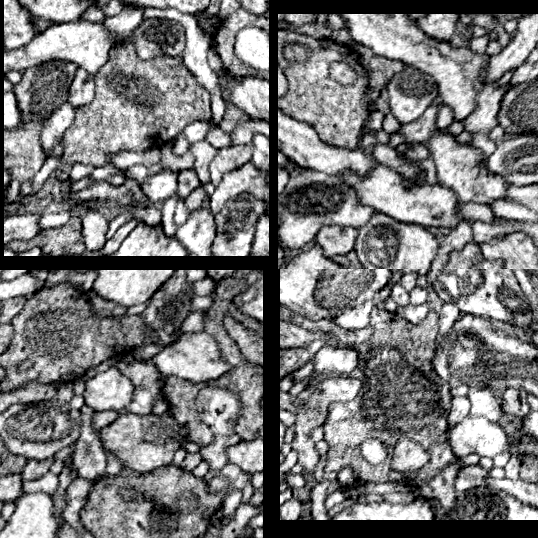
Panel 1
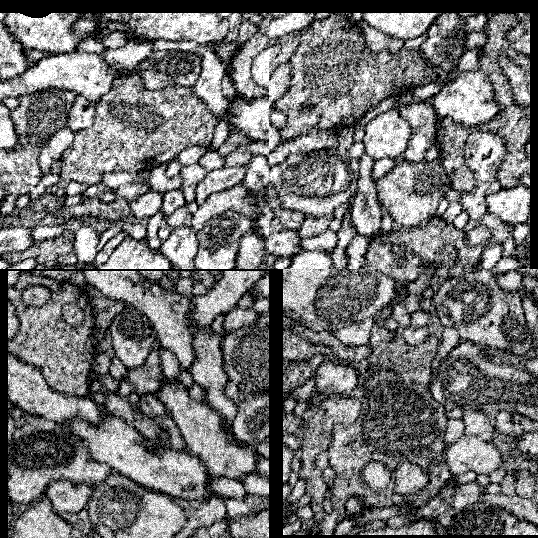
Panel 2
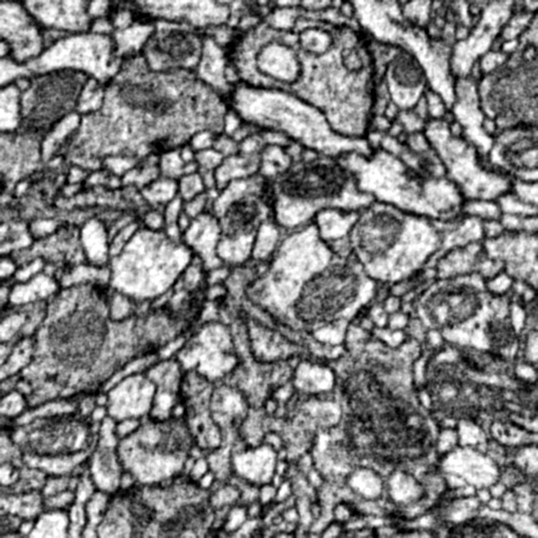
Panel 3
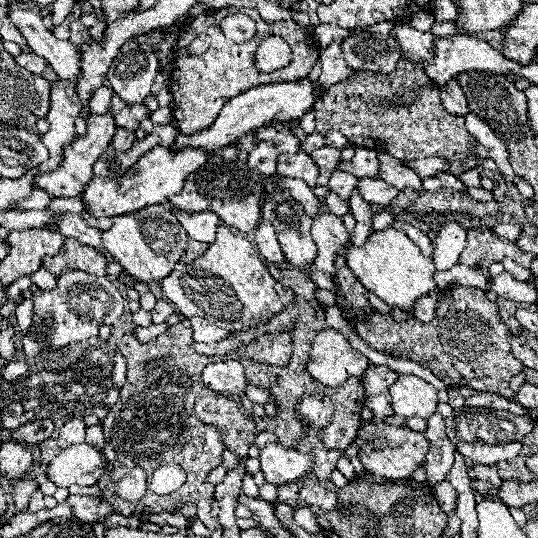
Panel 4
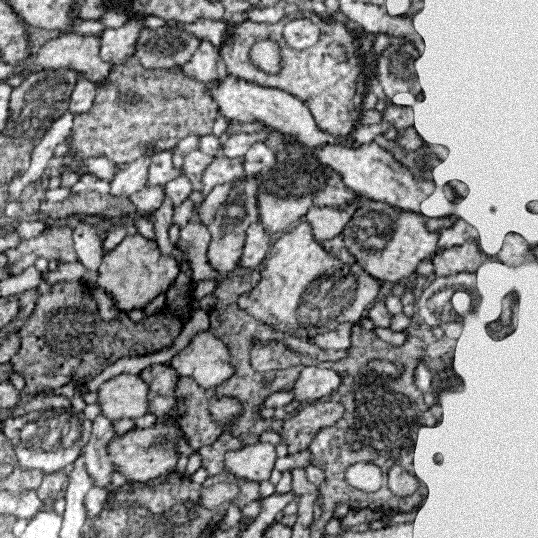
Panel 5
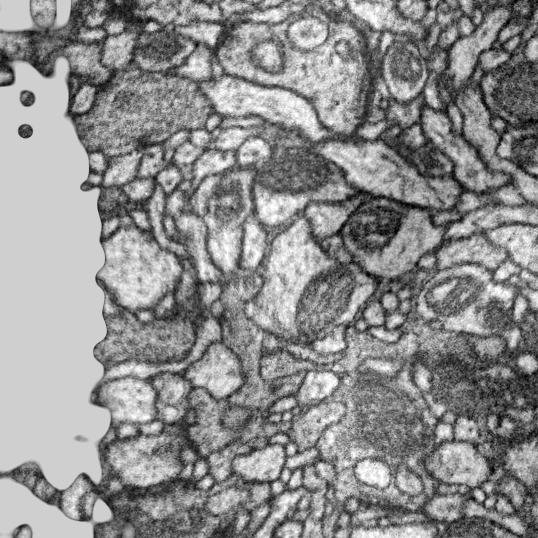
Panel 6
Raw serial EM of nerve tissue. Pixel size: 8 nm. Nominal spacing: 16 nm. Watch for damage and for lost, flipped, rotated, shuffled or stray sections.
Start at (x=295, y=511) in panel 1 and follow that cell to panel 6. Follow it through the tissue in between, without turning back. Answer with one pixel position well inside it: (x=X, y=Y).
(x=289, y=531)

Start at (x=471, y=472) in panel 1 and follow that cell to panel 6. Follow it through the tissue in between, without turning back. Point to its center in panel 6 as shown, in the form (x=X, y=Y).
(x=442, y=509)

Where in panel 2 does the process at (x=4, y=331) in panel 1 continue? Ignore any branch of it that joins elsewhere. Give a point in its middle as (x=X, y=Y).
(x=279, y=80)

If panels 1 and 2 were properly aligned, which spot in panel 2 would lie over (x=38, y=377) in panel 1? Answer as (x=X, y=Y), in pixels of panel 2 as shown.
(x=319, y=122)

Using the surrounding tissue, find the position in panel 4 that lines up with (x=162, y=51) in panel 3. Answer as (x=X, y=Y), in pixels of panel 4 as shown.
(x=381, y=53)

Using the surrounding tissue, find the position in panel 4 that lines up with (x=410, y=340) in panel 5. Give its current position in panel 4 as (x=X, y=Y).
(x=133, y=336)

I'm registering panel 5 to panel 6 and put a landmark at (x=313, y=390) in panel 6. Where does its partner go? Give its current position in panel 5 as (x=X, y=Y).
(x=310, y=387)

